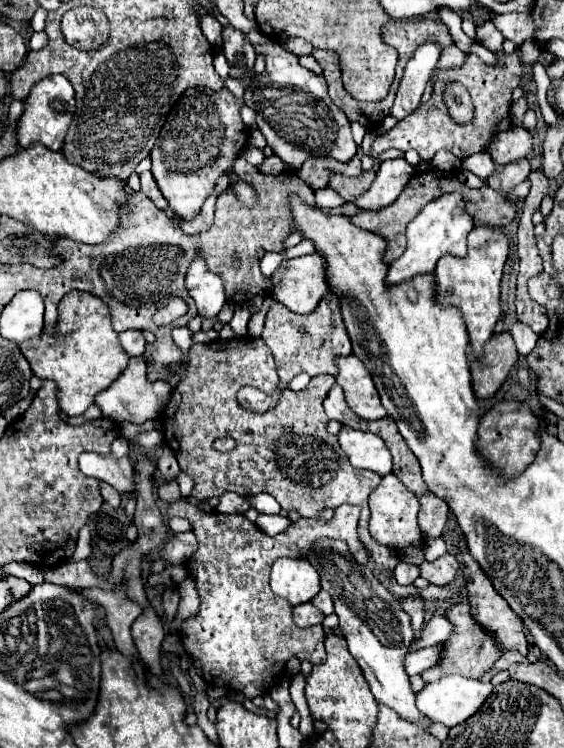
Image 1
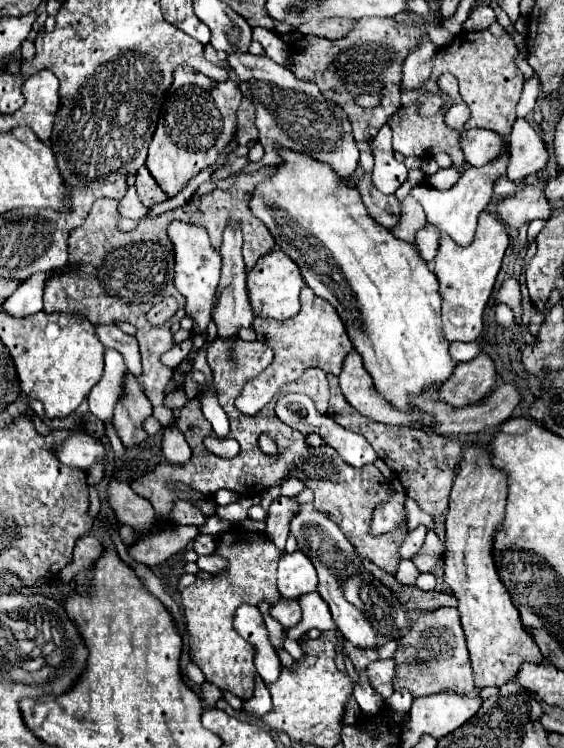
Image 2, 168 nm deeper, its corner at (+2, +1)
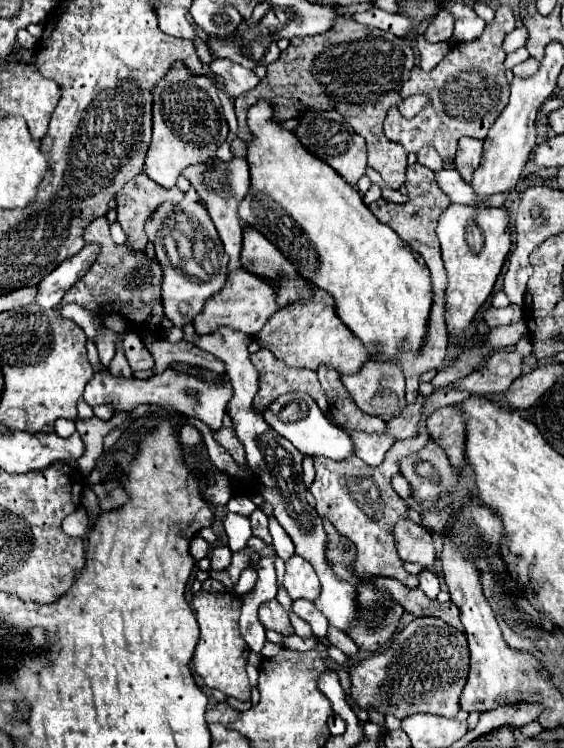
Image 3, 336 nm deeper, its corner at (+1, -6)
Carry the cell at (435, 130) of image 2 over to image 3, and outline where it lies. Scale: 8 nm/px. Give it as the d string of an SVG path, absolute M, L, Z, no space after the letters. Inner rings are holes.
M502 5L496 11L494 21L486 25L486 31L478 39L454 45L452 51L428 73L422 71L420 67L414 67L400 95L410 97L424 93L430 97L430 105L424 107L410 121L402 119L396 107L392 107L384 121L386 137L398 141L408 153L418 153L424 145L434 145L444 161L454 159L460 137L484 139L488 129L494 125L494 119L498 119L498 115L504 111L508 103L510 83L506 81L504 75L506 53L502 51L502 41L514 29L514 23L516 19L510 5ZM474 77L478 79L478 83Z

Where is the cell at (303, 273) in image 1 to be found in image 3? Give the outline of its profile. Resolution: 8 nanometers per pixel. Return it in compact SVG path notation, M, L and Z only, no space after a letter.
M236 269L236 271L228 273L224 289L206 301L206 307L202 309L202 313L198 313L194 317L192 325L198 335L216 331L220 325L226 325L230 329L236 329L236 331L242 331L248 335L256 335L264 327L266 319L270 319L276 311L278 311L278 305L276 305L274 287L268 281L262 281L244 269Z

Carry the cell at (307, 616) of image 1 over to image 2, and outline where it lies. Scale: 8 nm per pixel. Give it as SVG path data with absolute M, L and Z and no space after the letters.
M281 598L281 600L271 608L271 616L277 618L285 628L293 628L293 626L299 624L299 620L301 620L301 606L299 606L297 600Z

